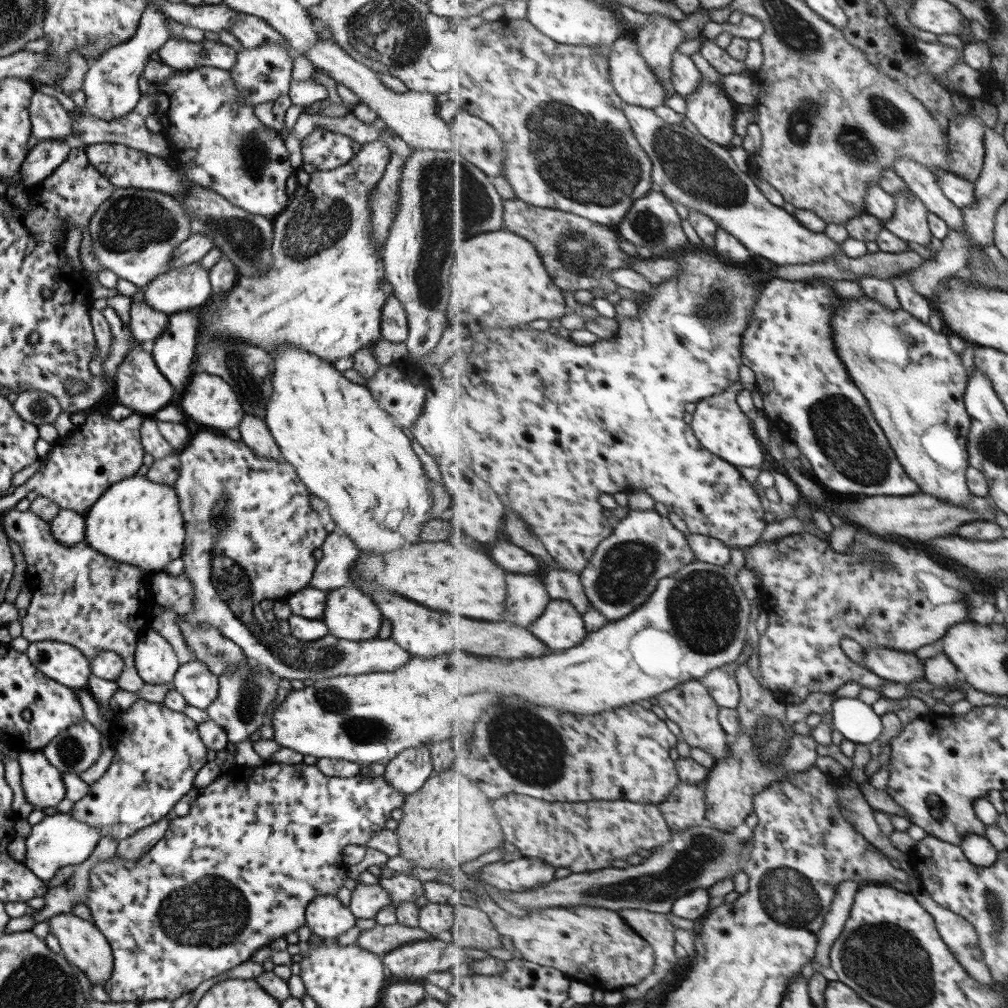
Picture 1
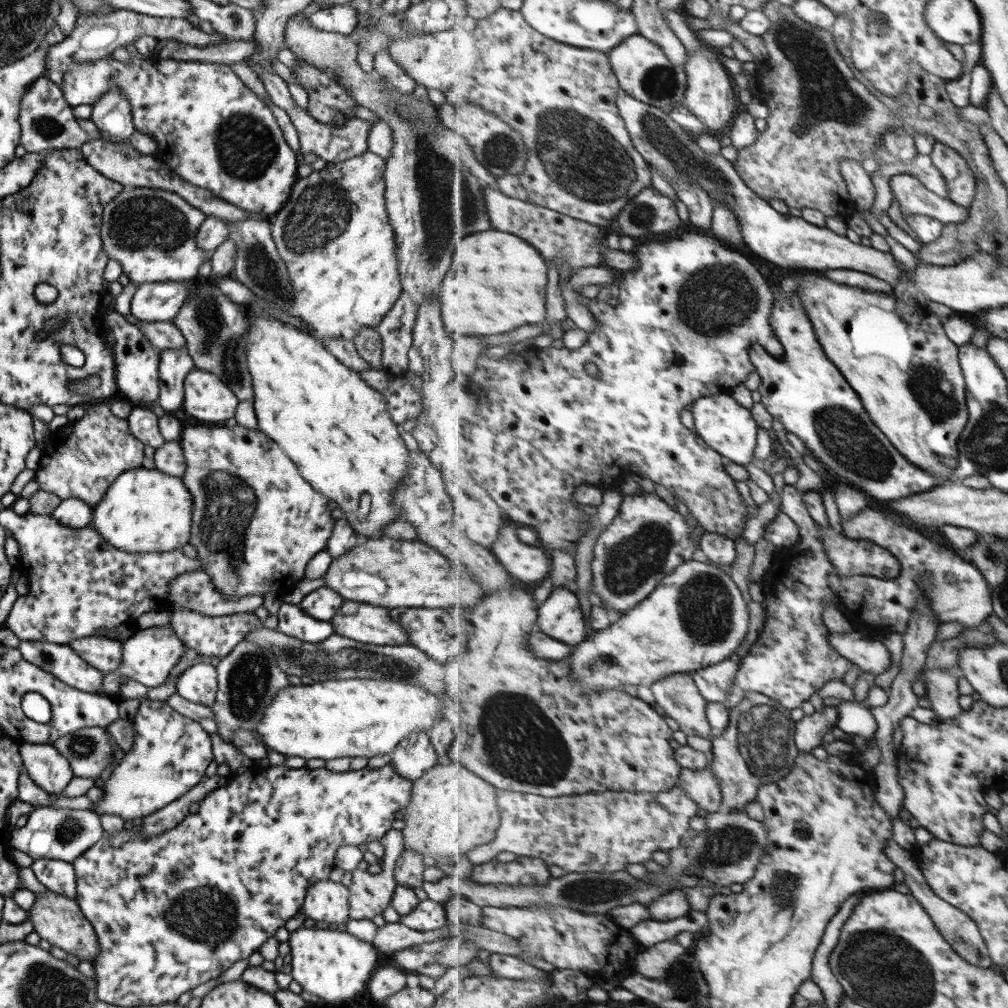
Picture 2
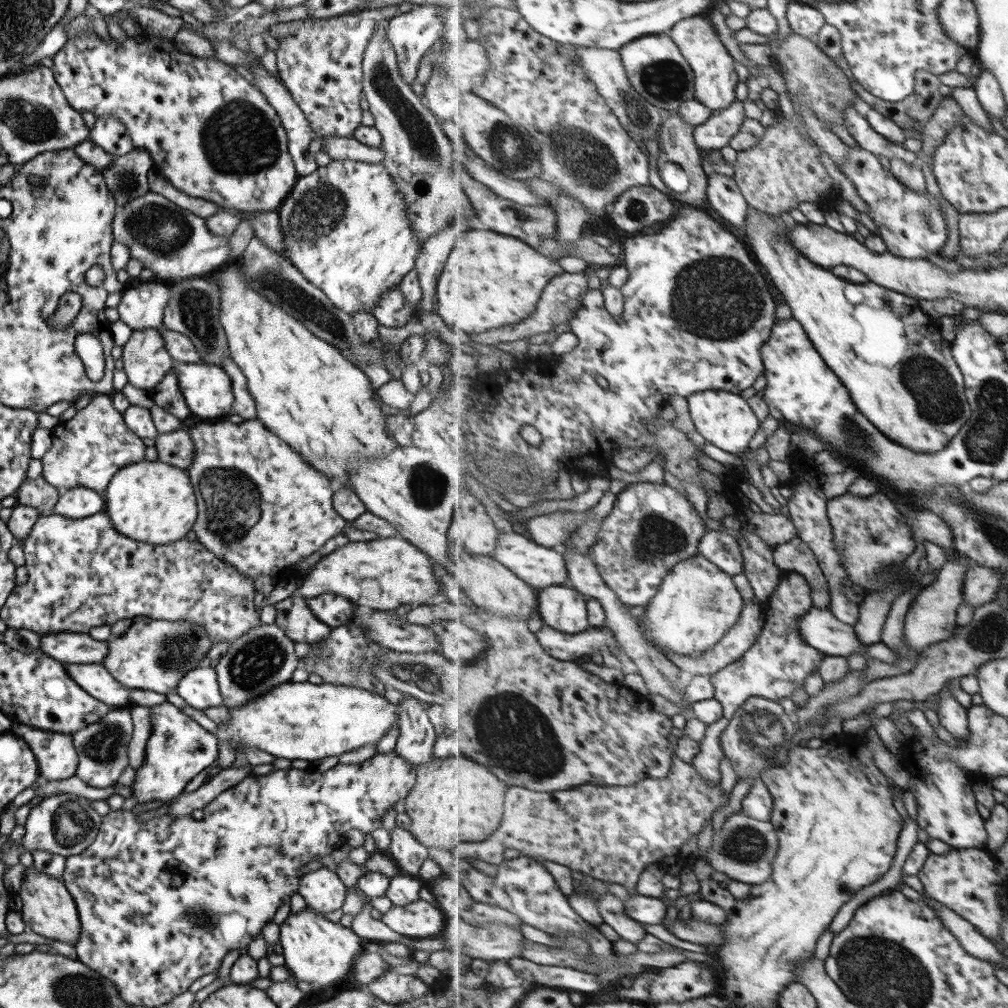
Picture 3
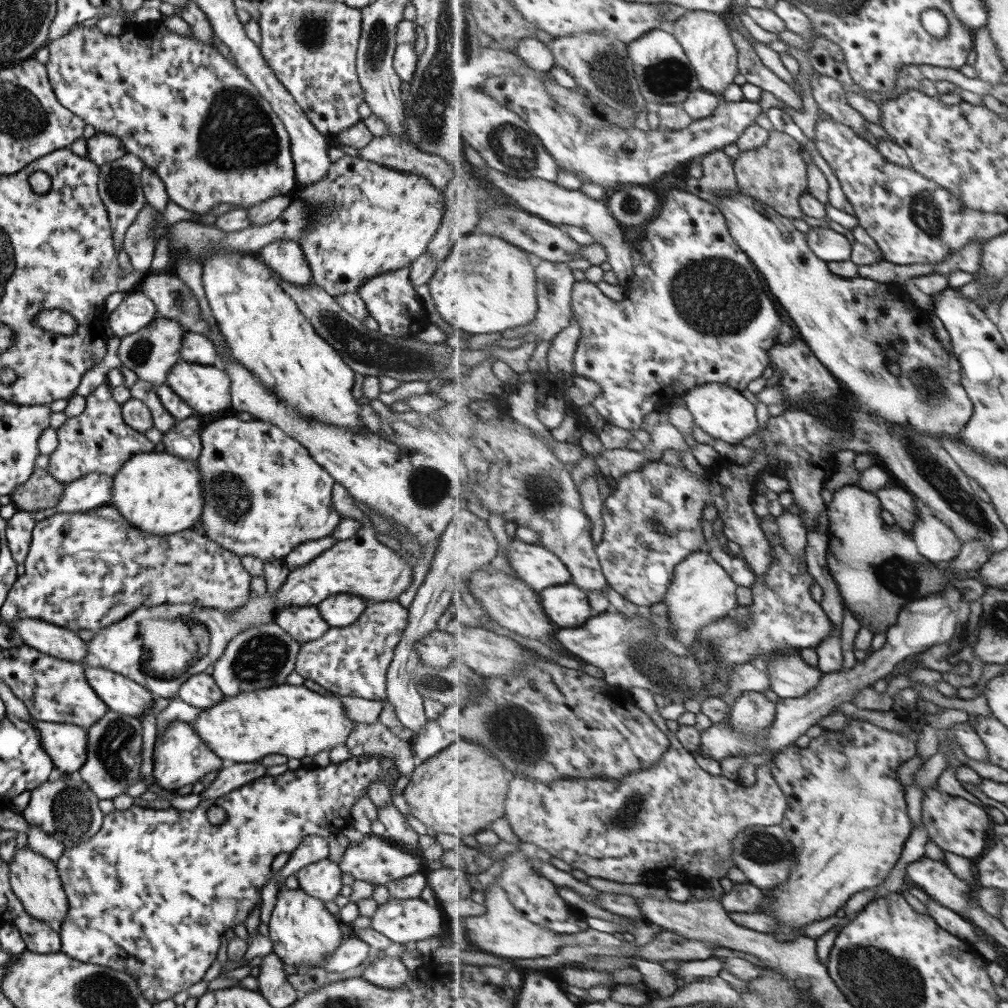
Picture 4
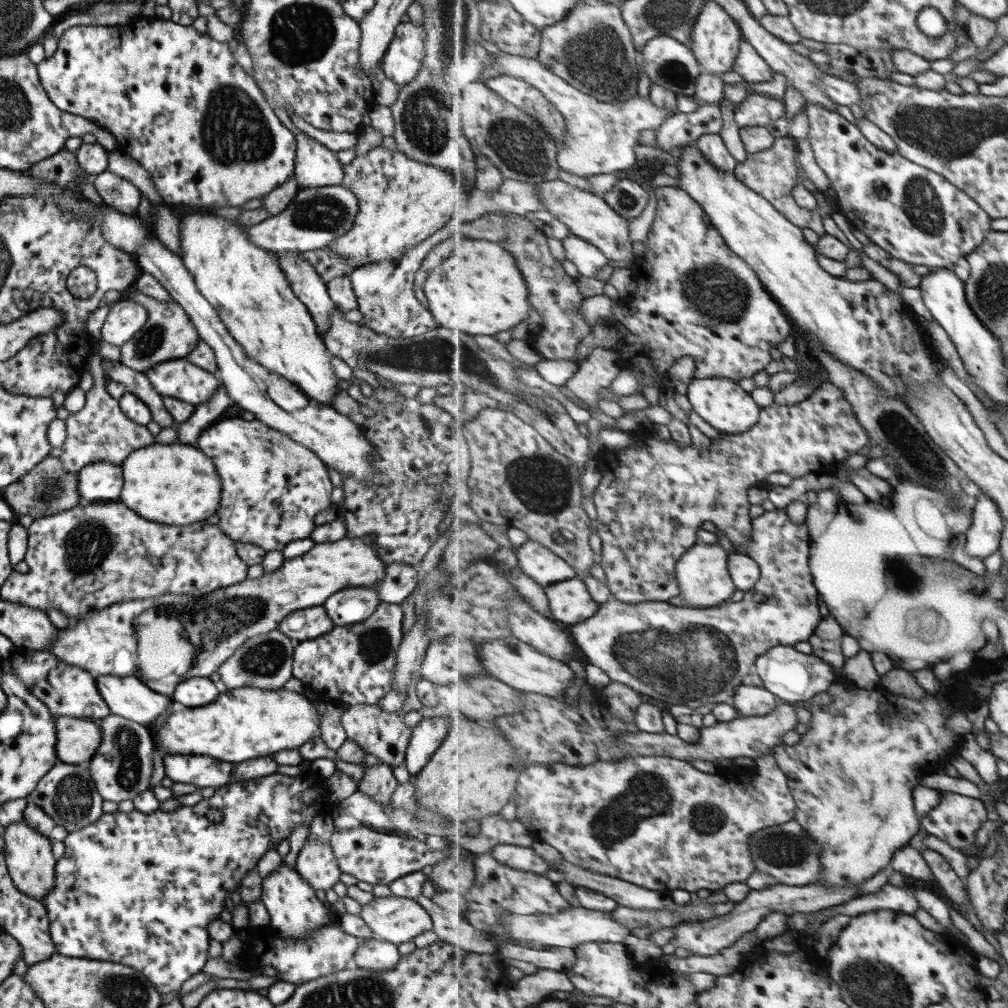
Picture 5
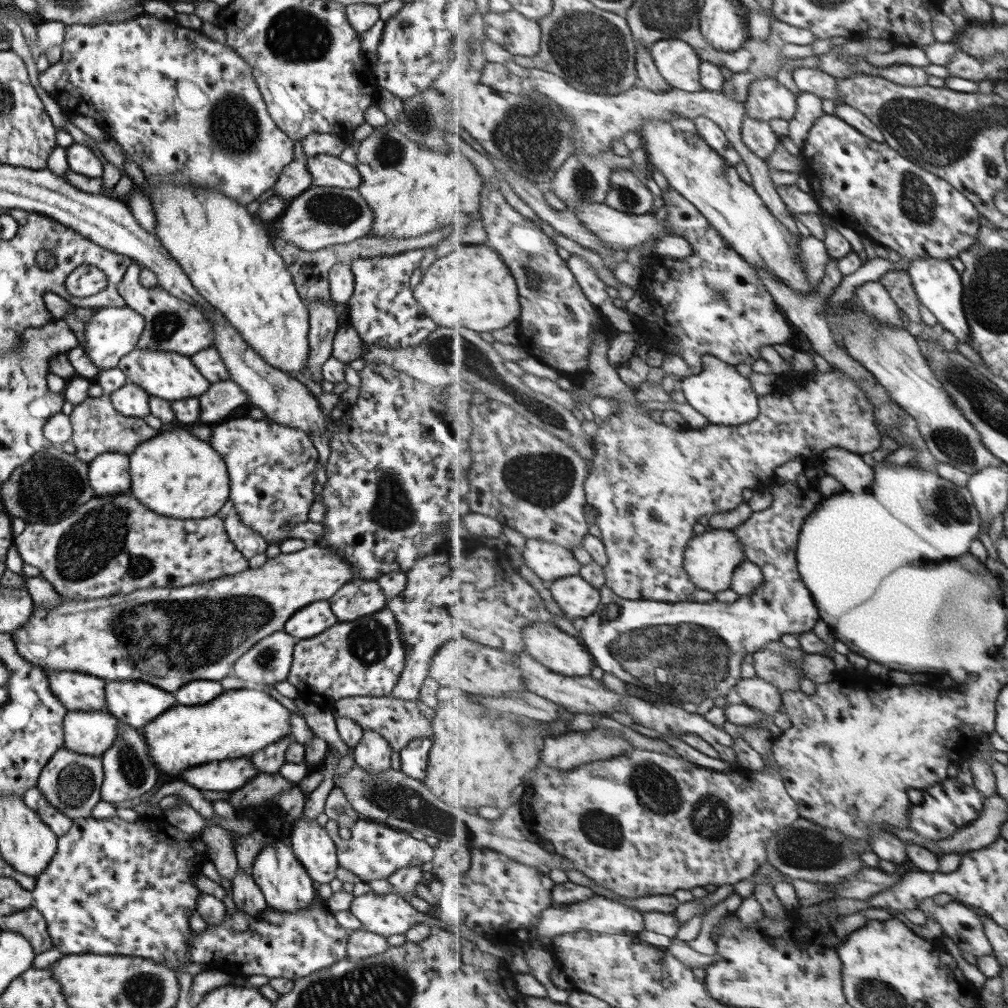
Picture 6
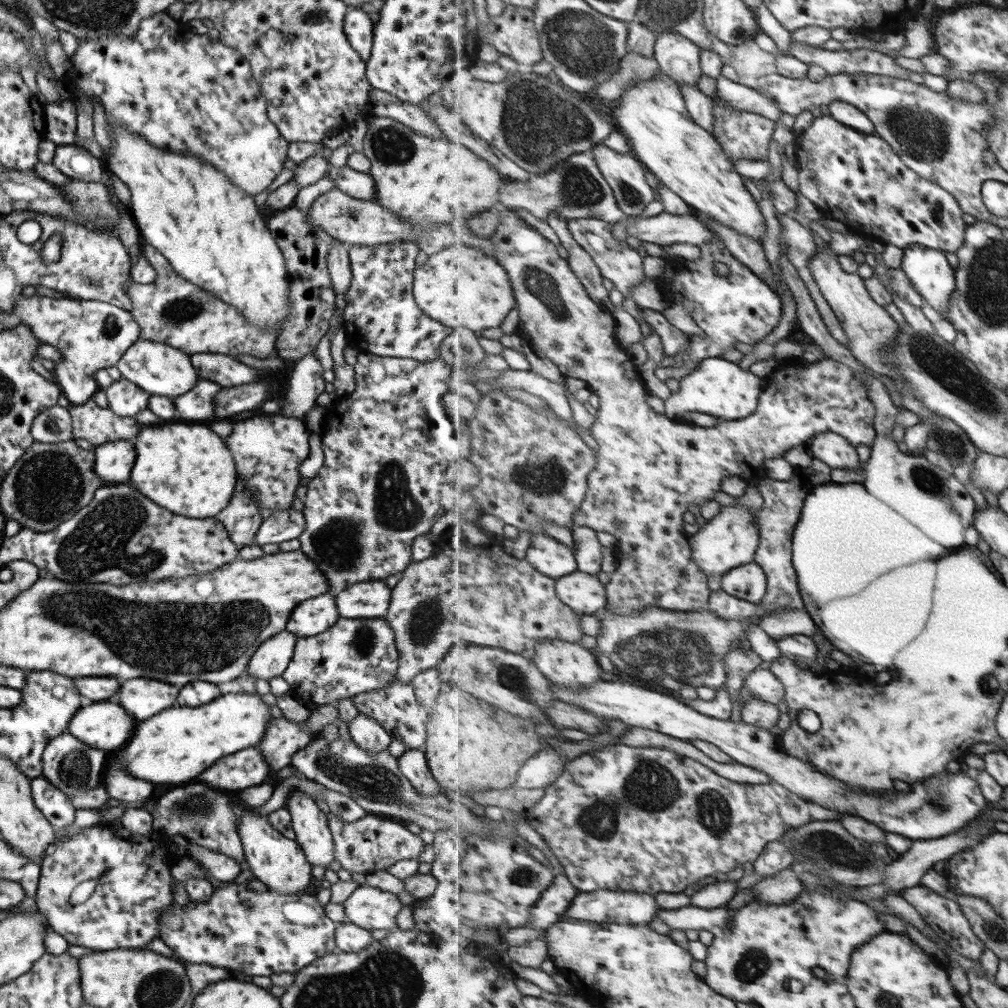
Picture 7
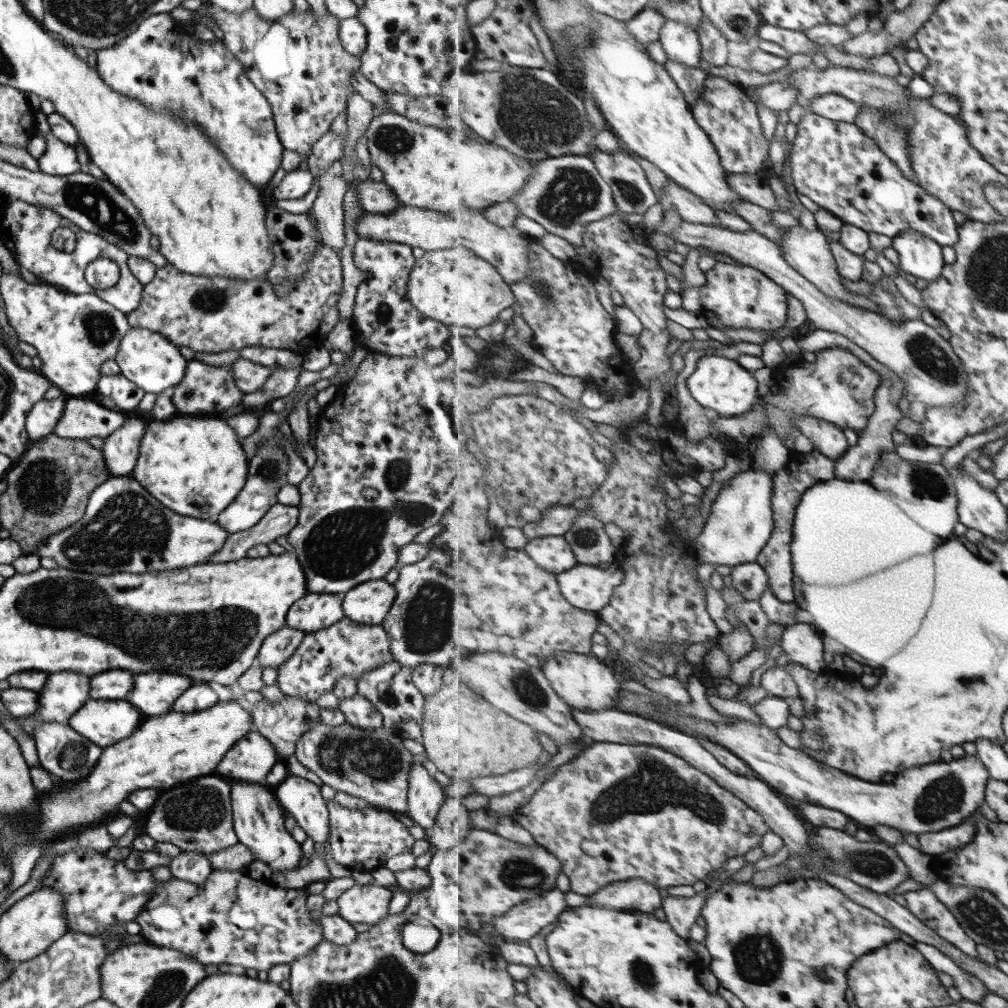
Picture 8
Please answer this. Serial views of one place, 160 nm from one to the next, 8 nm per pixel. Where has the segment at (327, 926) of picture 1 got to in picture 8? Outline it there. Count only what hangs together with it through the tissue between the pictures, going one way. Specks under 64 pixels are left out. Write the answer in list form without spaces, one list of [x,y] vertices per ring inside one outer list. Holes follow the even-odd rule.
[[[285,773],[273,792],[285,814],[293,818],[306,838],[311,838],[319,848],[328,834],[328,812],[319,787],[305,778]]]

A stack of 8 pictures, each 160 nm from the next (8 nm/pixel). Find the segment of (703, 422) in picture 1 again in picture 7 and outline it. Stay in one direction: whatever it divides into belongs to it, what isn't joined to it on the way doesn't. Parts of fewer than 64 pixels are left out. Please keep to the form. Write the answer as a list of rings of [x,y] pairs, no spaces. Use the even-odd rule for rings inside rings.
[[[721,357],[705,358],[677,382],[679,390],[671,391],[663,401],[664,413],[669,420],[681,421],[685,412],[701,412],[721,421],[737,421],[752,416],[763,394],[763,380],[751,370],[743,370],[737,363]]]

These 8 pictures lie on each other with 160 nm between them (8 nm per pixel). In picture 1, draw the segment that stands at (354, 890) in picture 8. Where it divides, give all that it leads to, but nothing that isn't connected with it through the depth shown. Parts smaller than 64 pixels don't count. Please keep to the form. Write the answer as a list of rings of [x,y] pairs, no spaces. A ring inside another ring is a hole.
[[[421,901],[418,911],[418,927],[435,936],[447,936],[450,928],[456,922],[454,907],[447,904]]]

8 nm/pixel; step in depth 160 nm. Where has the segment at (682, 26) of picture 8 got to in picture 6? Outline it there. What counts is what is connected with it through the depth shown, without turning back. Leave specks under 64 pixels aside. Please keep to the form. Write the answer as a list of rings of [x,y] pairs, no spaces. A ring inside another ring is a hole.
[[[660,38],[652,44],[650,53],[671,88],[687,92],[705,90],[700,78],[703,60],[688,41]]]

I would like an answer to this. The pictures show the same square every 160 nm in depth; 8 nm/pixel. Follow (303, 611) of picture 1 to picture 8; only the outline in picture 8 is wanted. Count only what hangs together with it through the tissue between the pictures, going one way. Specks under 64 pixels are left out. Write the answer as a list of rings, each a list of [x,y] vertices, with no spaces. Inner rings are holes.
[[[383,579],[365,581],[343,596],[342,613],[355,623],[381,625],[394,596],[393,585]]]

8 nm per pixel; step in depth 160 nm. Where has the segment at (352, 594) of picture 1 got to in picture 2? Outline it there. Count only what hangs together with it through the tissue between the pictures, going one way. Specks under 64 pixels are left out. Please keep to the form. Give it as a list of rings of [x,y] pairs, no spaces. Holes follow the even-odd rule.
[[[345,600],[331,617],[336,635],[375,646],[409,645],[404,628],[389,618],[385,607]]]

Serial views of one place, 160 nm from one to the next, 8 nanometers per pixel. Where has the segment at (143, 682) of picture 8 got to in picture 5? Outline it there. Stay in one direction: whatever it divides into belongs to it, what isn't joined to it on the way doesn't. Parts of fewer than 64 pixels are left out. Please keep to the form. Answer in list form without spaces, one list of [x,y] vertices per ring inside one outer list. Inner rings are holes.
[[[97,675],[94,681],[111,715],[132,720],[141,726],[152,727],[171,701],[170,697],[141,684],[135,676]]]

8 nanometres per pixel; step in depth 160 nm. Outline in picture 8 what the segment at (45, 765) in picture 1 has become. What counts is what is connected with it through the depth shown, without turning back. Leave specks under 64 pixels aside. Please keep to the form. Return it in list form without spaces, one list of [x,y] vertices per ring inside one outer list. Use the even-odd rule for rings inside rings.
[[[125,700],[85,701],[66,722],[77,734],[99,748],[127,738],[143,720],[141,712]]]

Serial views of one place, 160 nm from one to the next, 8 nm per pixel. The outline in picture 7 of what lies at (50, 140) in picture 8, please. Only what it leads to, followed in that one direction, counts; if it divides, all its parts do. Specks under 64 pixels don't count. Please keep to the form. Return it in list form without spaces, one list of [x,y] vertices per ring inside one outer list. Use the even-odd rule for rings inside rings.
[[[76,144],[56,146],[50,163],[75,180],[102,181],[104,176],[99,159]]]

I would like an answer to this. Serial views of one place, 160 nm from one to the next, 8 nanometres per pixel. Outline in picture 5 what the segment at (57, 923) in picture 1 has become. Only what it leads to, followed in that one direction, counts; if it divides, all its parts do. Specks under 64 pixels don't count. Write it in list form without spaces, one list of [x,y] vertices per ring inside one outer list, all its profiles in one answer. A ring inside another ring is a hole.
[[[23,820],[9,824],[1,836],[4,842],[2,850],[8,875],[17,891],[31,899],[41,902],[43,897],[53,889],[55,880],[55,858],[51,853],[51,841],[25,825]]]

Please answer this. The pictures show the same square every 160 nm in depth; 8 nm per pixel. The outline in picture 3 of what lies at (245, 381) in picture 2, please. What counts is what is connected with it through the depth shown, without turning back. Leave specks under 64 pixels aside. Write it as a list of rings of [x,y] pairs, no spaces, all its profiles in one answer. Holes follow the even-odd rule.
[[[190,278],[170,284],[167,292],[169,292],[169,299],[163,309],[161,326],[187,336],[203,363],[221,367],[222,360],[229,356],[229,352],[223,327],[217,318],[219,302],[217,286],[201,279]]]

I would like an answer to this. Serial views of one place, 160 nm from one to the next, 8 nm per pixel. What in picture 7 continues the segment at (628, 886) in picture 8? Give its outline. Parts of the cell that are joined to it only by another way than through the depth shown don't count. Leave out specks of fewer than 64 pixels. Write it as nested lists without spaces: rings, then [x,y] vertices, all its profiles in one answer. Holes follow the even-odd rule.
[[[597,890],[594,892],[580,893],[572,903],[571,908],[565,912],[560,920],[576,918],[577,920],[589,920],[591,922],[616,922],[617,924],[649,924],[660,911],[657,900],[648,893],[628,891]]]

